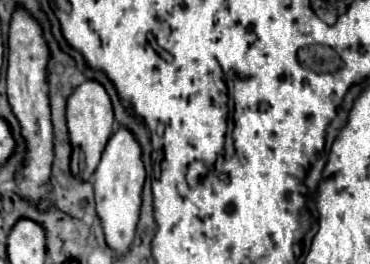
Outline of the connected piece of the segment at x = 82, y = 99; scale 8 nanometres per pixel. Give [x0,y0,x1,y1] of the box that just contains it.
[67,80,113,180]

